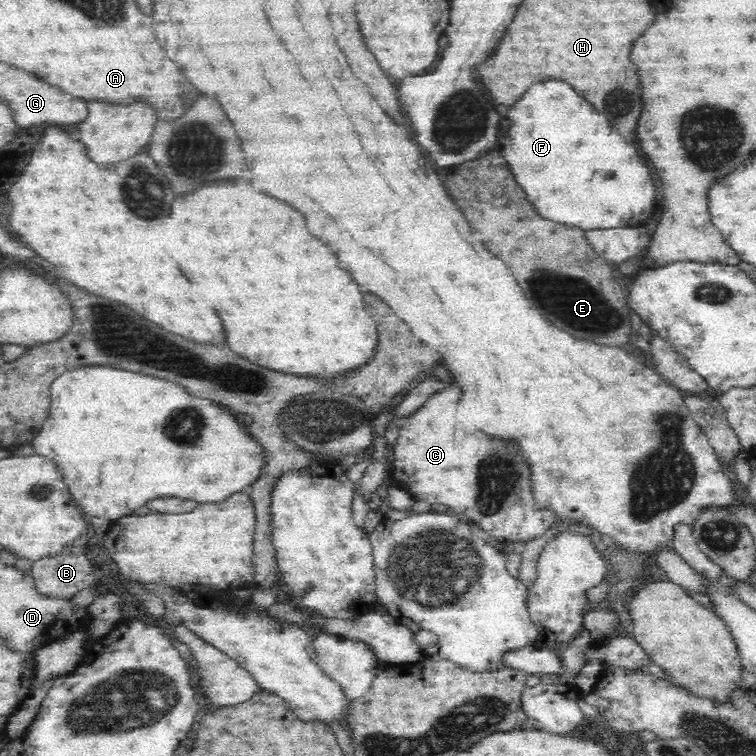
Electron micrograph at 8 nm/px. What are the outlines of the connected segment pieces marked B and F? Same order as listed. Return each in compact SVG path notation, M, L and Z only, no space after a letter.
M89 524L86 529L72 544L68 544L59 553L48 555L44 558L35 560L32 564L31 571L35 578L35 585L38 592L50 595L54 598L71 598L74 594L78 594L84 588L90 588L96 580L96 572L94 572L94 565L88 556L87 543L91 537L95 535L96 530Z
M560 80L536 82L508 110L506 118L508 128L504 132L500 154L542 218L583 231L636 227L634 222L640 224L640 216L654 206L656 187L634 146L616 134L610 122L598 114L570 84Z

